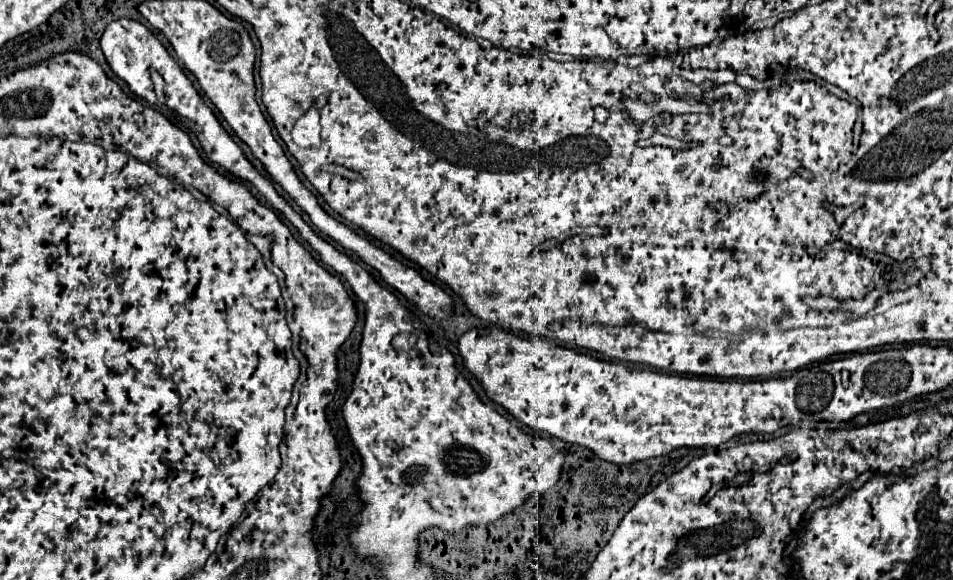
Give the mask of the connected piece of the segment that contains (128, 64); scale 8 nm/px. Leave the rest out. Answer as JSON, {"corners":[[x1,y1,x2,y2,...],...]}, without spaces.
{"corners":[[118,19,112,21,106,31,100,37,100,47,104,51,104,57,110,65,110,69,128,83,128,87,142,97,144,101,148,101,150,105,156,105,156,93,150,81,150,67,154,67,154,63,174,63,170,53,166,51,166,47,156,39,156,35,146,29,140,21,132,21,132,19]]}

